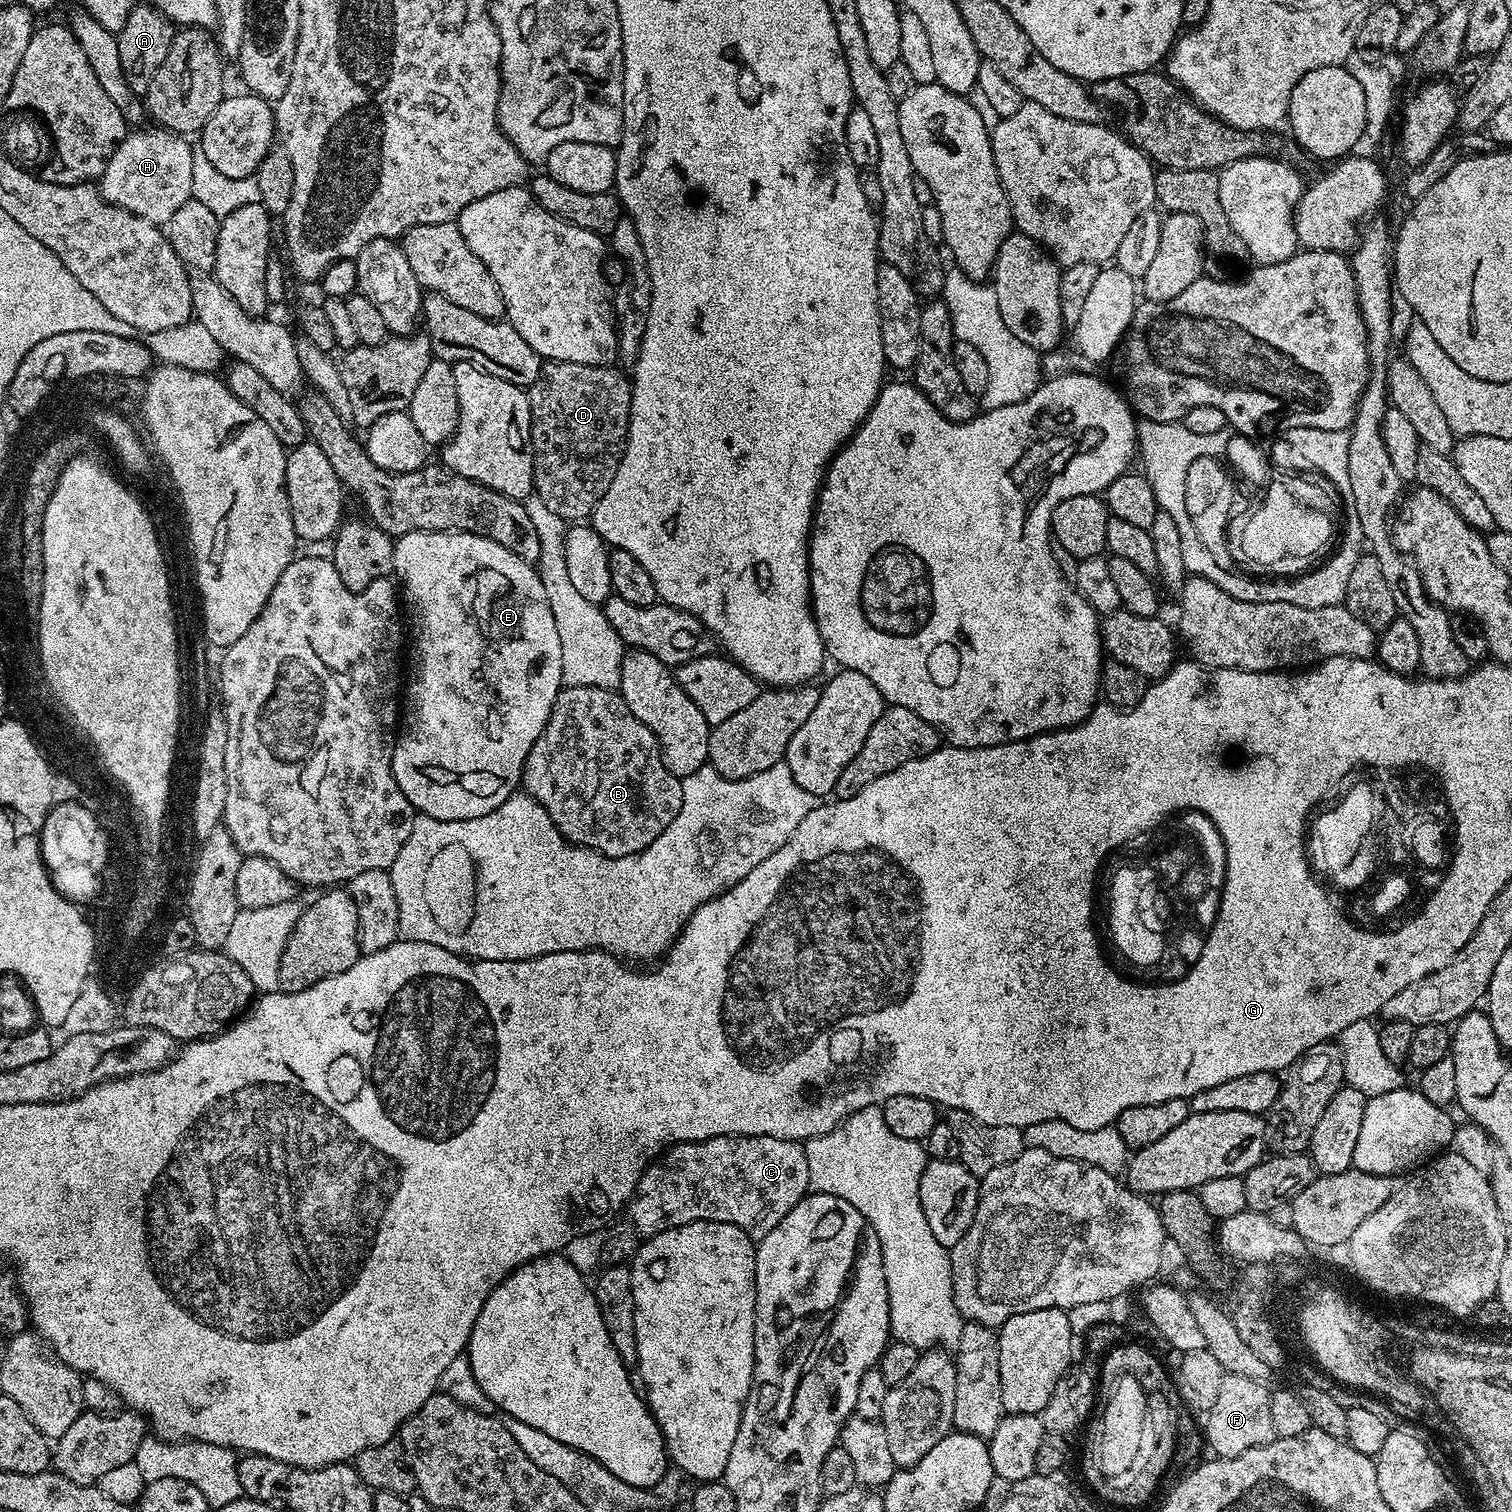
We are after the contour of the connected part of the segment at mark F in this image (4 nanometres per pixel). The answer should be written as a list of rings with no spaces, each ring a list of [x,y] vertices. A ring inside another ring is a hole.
[[[1226,1374],[1218,1390],[1218,1398],[1212,1409],[1206,1413],[1202,1424],[1202,1435],[1209,1449],[1213,1448],[1217,1457],[1246,1454],[1246,1450],[1257,1448],[1277,1439],[1274,1422],[1270,1415],[1272,1392],[1264,1380],[1242,1378],[1242,1374]]]

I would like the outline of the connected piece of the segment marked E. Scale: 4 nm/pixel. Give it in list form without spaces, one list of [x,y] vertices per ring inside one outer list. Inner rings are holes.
[[[411,532],[410,534],[399,537],[399,539],[395,541],[395,545],[394,576],[402,585],[402,600],[406,605],[407,619],[408,616],[412,619],[410,640],[411,643],[412,640],[416,643],[416,669],[412,672],[412,681],[410,681],[409,684],[407,681],[406,684],[408,713],[406,713],[405,716],[403,713],[402,723],[398,728],[396,743],[392,746],[392,773],[394,774],[394,782],[398,782],[398,790],[402,790],[402,794],[406,794],[406,798],[412,803],[417,813],[429,816],[430,818],[438,818],[439,820],[469,820],[470,818],[482,818],[482,814],[490,814],[495,808],[502,806],[502,802],[506,802],[506,798],[521,787],[526,758],[530,754],[534,742],[538,742],[538,738],[550,718],[550,710],[554,706],[554,698],[558,698],[558,694],[564,684],[564,679],[562,678],[562,642],[558,642],[558,626],[554,626],[552,615],[550,614],[550,606],[543,602],[538,602],[537,585],[535,583],[532,583],[533,585],[528,584],[529,569],[526,567],[524,560],[518,558],[518,554],[510,554],[510,550],[506,550],[506,546],[498,546],[498,542],[494,542],[490,538],[482,538],[478,534],[470,534],[469,532]]]

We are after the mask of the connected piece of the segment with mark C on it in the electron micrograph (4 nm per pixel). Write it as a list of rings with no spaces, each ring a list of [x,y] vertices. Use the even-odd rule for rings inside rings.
[[[715,1136],[709,1140],[691,1140],[685,1144],[673,1144],[671,1148],[661,1152],[642,1174],[636,1191],[632,1193],[632,1198],[626,1205],[626,1213],[628,1212],[627,1219],[644,1238],[671,1228],[686,1226],[690,1222],[709,1220],[738,1226],[746,1235],[752,1237],[753,1241],[759,1242],[763,1236],[770,1234],[770,1230],[774,1230],[774,1226],[778,1226],[778,1222],[782,1222],[782,1218],[786,1218],[786,1214],[790,1214],[790,1210],[794,1210],[794,1206],[798,1206],[798,1202],[809,1192],[808,1167],[803,1143],[795,1140],[776,1140],[773,1136]]]

